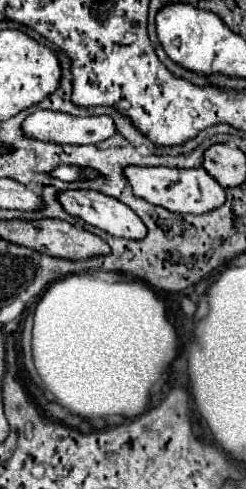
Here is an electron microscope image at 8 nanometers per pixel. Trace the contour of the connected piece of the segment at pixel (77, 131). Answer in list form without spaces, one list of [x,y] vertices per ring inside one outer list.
[[[36,109],[24,123],[22,129],[28,137],[48,141],[48,143],[70,143],[88,145],[100,143],[116,133],[112,117],[74,117],[60,111]]]

